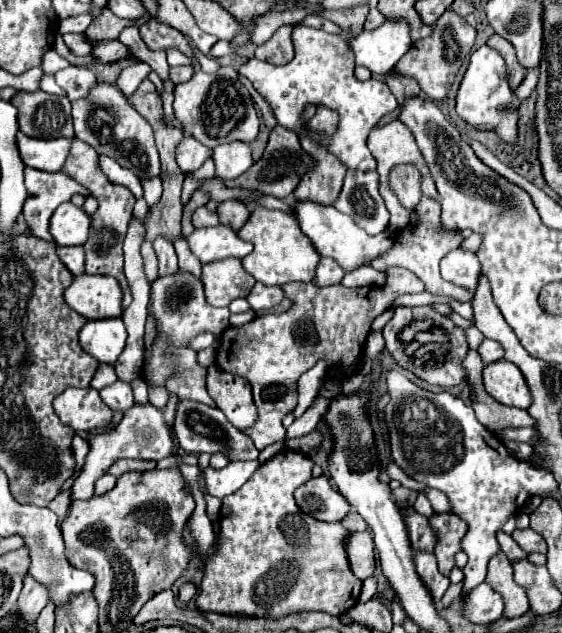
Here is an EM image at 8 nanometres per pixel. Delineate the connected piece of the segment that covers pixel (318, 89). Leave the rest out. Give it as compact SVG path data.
M295 27L293 29L293 45L295 57L283 67L275 67L271 63L249 59L239 73L245 75L255 91L269 103L279 125L301 131L303 119L301 113L307 103L325 105L339 113L339 129L331 137L323 137L327 149L337 155L349 169L371 171L377 167L375 157L367 149L367 135L375 127L375 123L395 111L397 99L383 81L359 81L355 77L355 55L351 55L351 35L349 31L341 31L339 35L325 33L313 27Z

